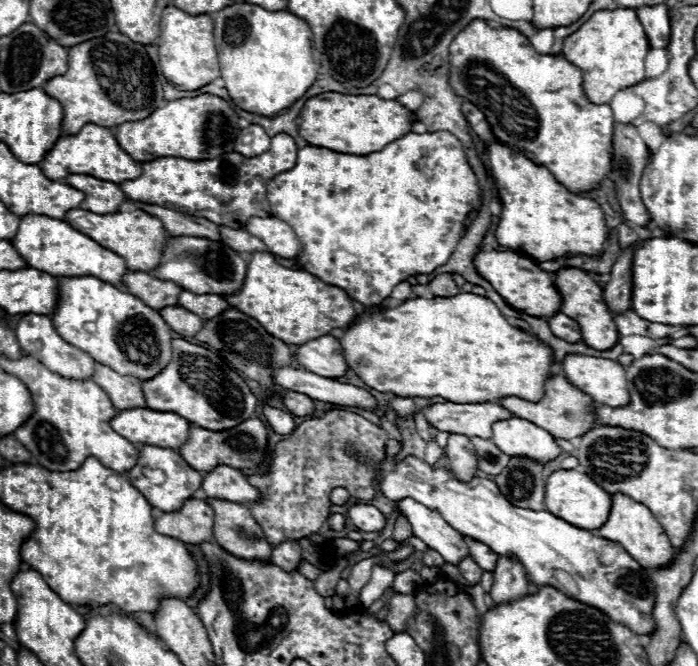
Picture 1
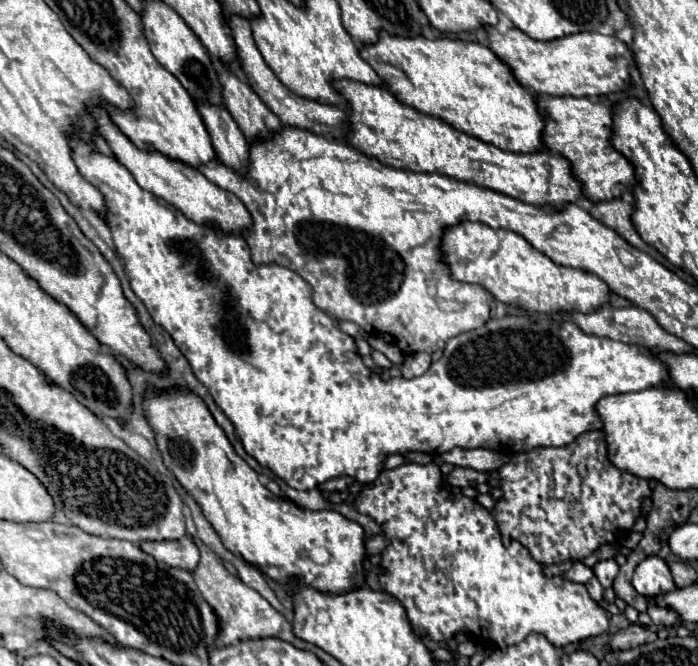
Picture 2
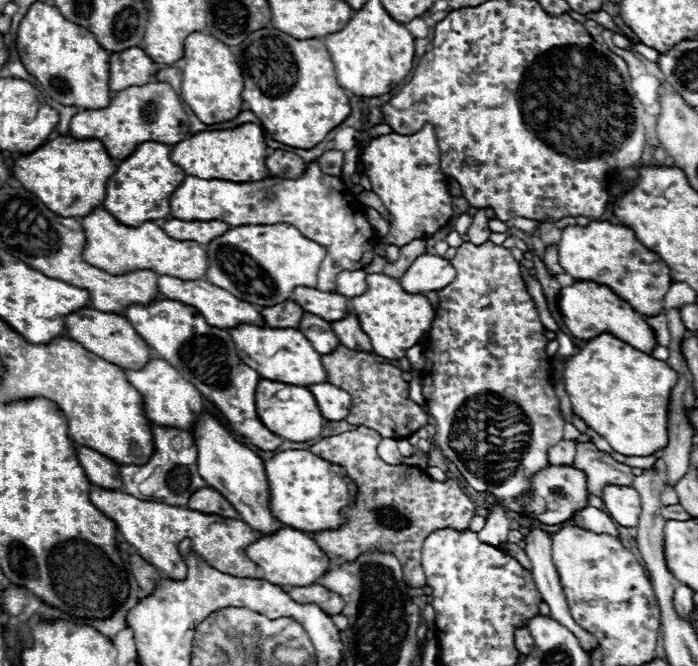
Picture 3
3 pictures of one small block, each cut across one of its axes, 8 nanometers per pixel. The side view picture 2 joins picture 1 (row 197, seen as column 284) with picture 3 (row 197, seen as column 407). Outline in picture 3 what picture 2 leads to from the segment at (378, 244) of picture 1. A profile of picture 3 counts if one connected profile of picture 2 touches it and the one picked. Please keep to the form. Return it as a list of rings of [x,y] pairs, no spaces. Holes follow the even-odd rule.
[[[426,124],[410,136],[392,132],[370,140],[362,152],[362,162],[366,166],[372,192],[380,196],[394,218],[386,236],[388,244],[396,244],[400,248],[416,238],[428,238],[452,218],[454,198],[448,192],[448,176],[440,172],[440,148],[432,124]]]

